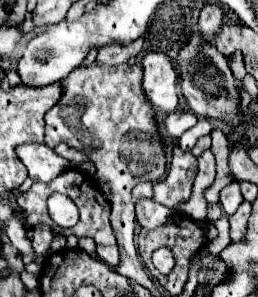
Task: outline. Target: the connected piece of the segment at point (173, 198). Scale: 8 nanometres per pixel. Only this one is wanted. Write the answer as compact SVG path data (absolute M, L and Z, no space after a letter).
M175 143L171 169L169 169L165 181L161 181L153 187L153 201L157 201L169 209L177 209L179 203L189 199L195 175L197 175L197 159Z

